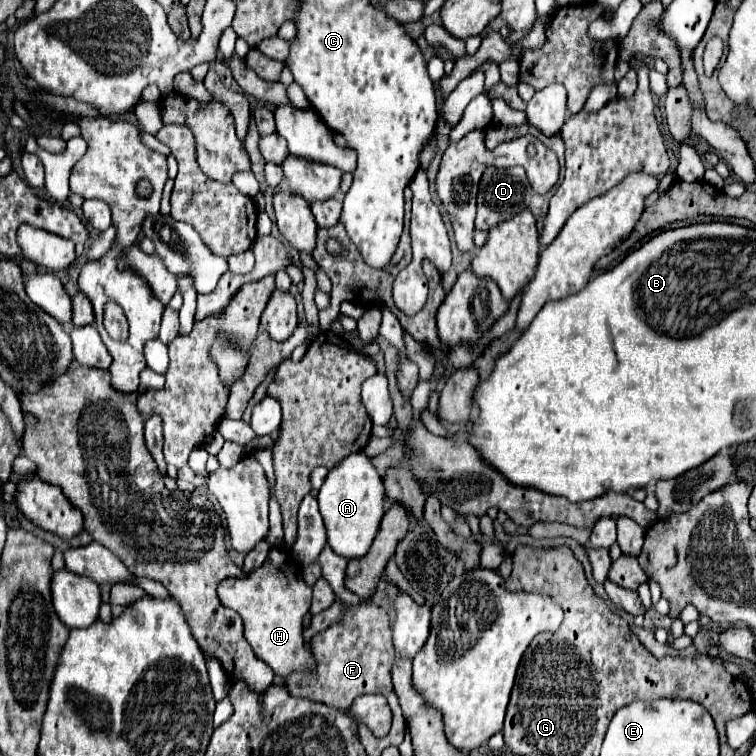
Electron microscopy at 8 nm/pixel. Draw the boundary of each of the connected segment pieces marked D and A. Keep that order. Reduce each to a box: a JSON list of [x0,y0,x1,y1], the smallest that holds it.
[[475,167,547,231],[319,451,385,559]]

